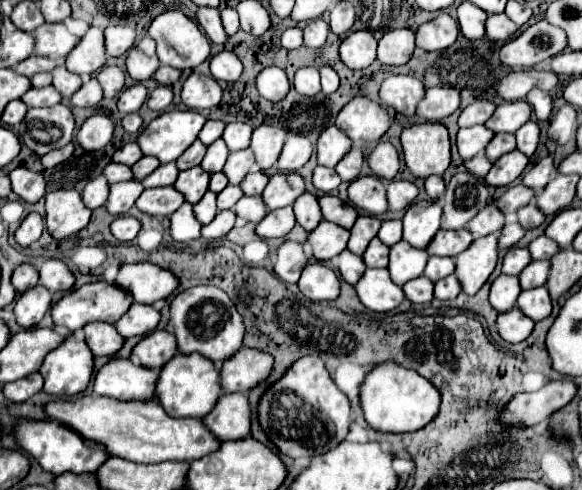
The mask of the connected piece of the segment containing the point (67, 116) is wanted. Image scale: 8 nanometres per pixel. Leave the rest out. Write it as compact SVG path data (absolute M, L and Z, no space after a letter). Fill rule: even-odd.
M65 104L51 108L29 108L25 120L19 124L19 134L25 146L39 156L69 144L73 130L75 118L71 108Z

